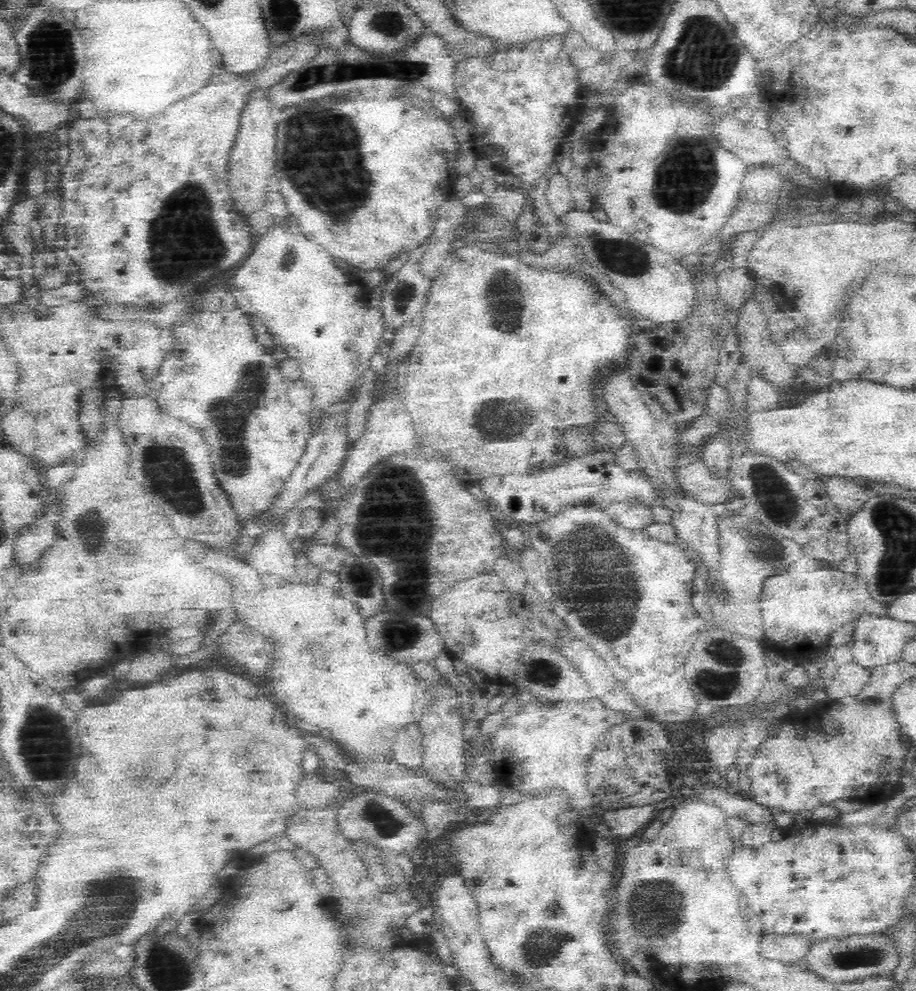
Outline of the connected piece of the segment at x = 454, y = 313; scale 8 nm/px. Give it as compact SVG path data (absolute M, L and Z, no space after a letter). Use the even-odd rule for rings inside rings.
M460 244L452 247L443 258L438 259L431 266L431 278L425 305L421 309L420 336L413 345L412 352L405 357L402 370L394 371L406 372L408 370L408 374L403 374L404 393L406 394L403 401L406 402L406 408L412 416L412 423L416 426L416 432L422 436L424 444L430 444L432 448L444 452L447 460L454 464L453 471L456 478L470 485L491 475L526 475L533 474L535 470L538 472L538 490L588 490L588 484L592 486L600 482L602 472L598 474L600 468L594 468L598 466L598 462L594 462L594 458L587 457L576 457L578 460L574 460L571 443L576 432L580 430L606 434L610 427L606 411L600 406L602 400L600 396L596 396L596 379L601 379L606 373L613 372L623 365L628 356L626 352L628 352L628 340L630 340L630 328L626 330L626 326L630 326L630 322L637 324L635 320L626 322L622 318L622 316L630 315L624 314L625 309L614 293L586 268L577 267L567 272L558 271L556 268L536 268L523 263L517 251L500 251L495 247L482 247L481 245Z

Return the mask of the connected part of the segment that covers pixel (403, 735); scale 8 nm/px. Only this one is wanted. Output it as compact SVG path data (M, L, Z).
M416 724L408 728L400 728L396 734L396 742L392 744L392 757L398 764L421 771L422 748L420 748L420 728Z

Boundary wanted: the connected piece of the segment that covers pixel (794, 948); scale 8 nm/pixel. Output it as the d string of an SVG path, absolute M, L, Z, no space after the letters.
M762 934L758 953L766 960L800 965L811 944L804 936Z

